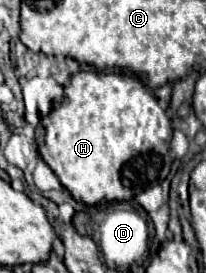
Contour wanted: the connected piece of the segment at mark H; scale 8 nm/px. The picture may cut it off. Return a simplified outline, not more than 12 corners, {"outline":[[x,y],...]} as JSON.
{"outline":[[73,74],[39,154],[77,202],[169,174],[173,128],[137,77]]}

